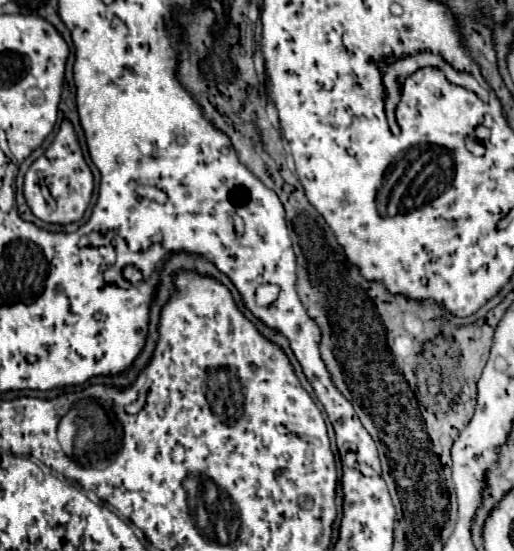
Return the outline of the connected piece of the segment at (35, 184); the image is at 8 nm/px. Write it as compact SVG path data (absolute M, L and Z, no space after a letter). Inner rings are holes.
M64 119L53 140L53 144L45 150L45 154L31 164L25 174L25 200L33 214L45 222L51 224L71 224L85 214L89 200L91 200L94 191L94 178L79 146L77 134L73 130L73 124ZM41 174L45 184L41 184Z

